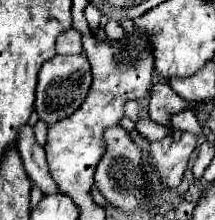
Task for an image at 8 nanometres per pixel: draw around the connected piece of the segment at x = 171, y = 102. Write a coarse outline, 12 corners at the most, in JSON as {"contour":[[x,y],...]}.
{"contour":[[154,84],[150,118],[172,128],[174,110],[192,108],[166,84]]}

